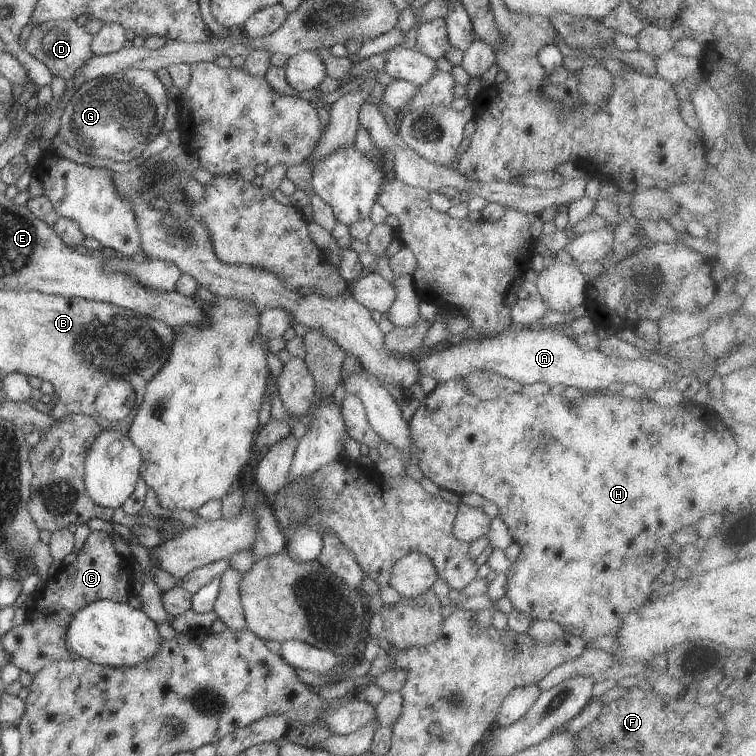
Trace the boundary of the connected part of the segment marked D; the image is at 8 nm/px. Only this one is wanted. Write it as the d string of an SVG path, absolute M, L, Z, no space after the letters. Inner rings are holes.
M75 20L46 21L33 26L25 48L34 58L44 62L53 76L60 76L67 81L92 58L92 39L93 36L86 31L86 27L79 26Z

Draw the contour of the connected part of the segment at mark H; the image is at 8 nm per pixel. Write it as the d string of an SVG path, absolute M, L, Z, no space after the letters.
M453 378L452 380L446 382L439 382L434 390L429 392L425 399L422 400L422 404L418 407L418 410L414 413L414 416L409 420L409 425L411 428L411 435L413 436L413 441L415 442L415 460L418 462L418 466L422 469L423 476L426 476L438 484L441 489L446 489L452 491L453 493L464 495L470 494L471 492L476 492L480 496L484 496L485 500L492 500L494 504L497 504L499 508L500 518L506 523L510 534L514 541L516 541L521 548L520 554L514 563L510 565L510 568L505 572L507 575L509 589L506 596L512 601L513 608L520 611L524 615L527 615L530 619L544 619L547 621L554 621L555 623L560 623L563 626L566 634L576 635L577 637L583 637L583 639L588 642L600 638L600 636L613 636L616 638L616 634L621 627L622 621L626 614L631 613L633 610L639 609L642 605L645 605L652 596L652 588L650 584L654 582L654 578L662 572L667 567L667 559L672 557L672 555L667 554L670 545L676 543L672 539L675 532L678 532L681 528L687 526L694 526L696 522L702 520L705 516L710 515L710 506L712 506L712 490L714 490L714 478L718 474L724 472L724 466L728 466L726 462L732 460L738 452L738 446L736 446L736 440L734 440L734 435L730 432L730 428L716 416L716 414L708 414L712 412L708 406L698 406L698 404L692 404L692 400L683 401L680 404L674 405L673 407L663 407L658 403L655 403L651 398L629 398L622 395L622 393L616 394L603 394L601 392L583 393L579 399L568 399L564 395L555 395L553 393L542 393L541 395L525 395L520 391L513 393L506 393L500 395L498 398L492 400L486 400L478 398L476 395L472 394L466 388L466 381L463 378Z

